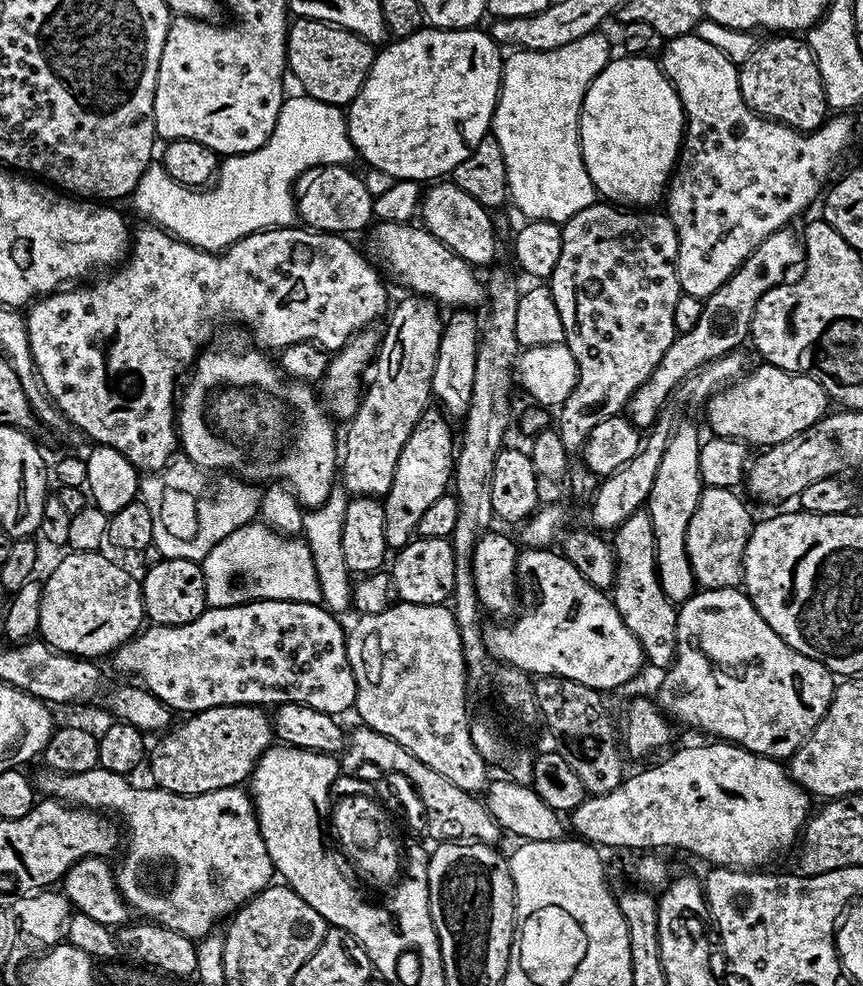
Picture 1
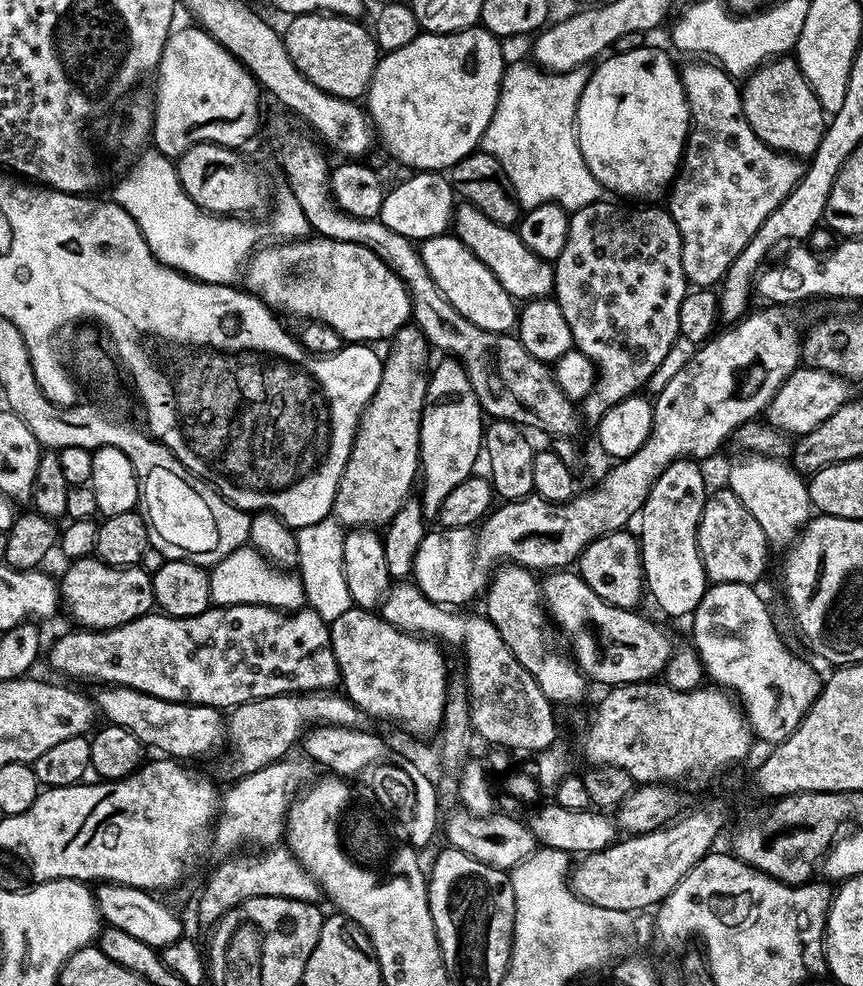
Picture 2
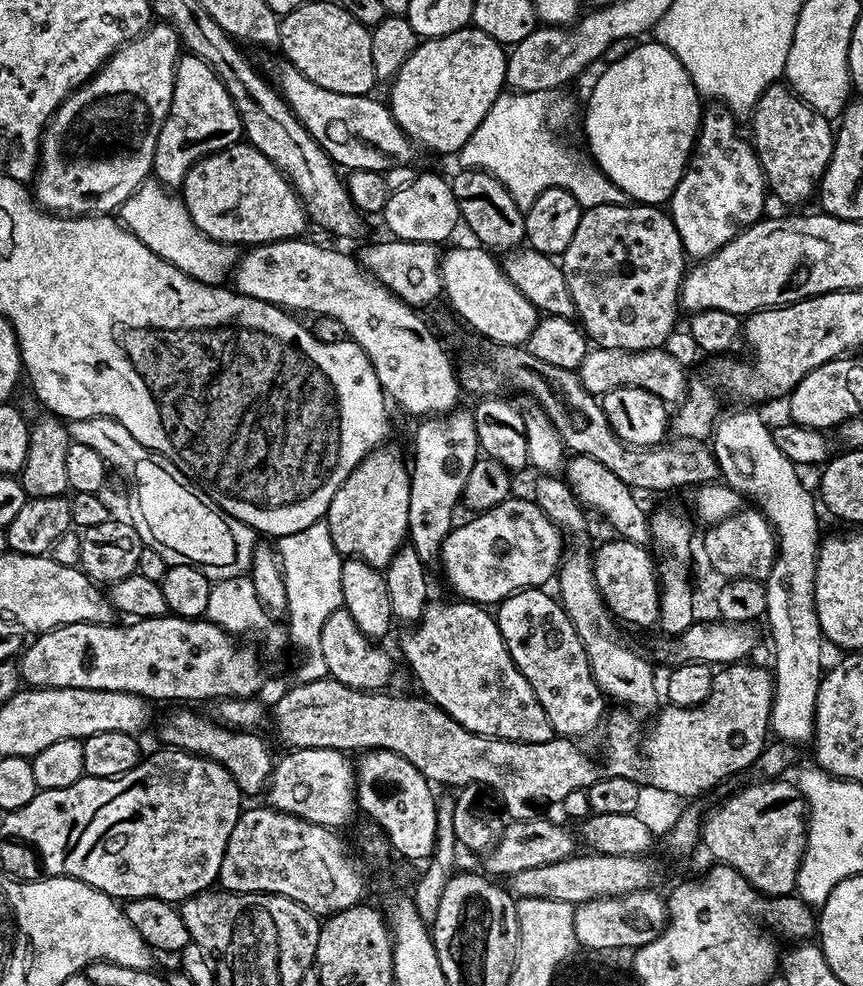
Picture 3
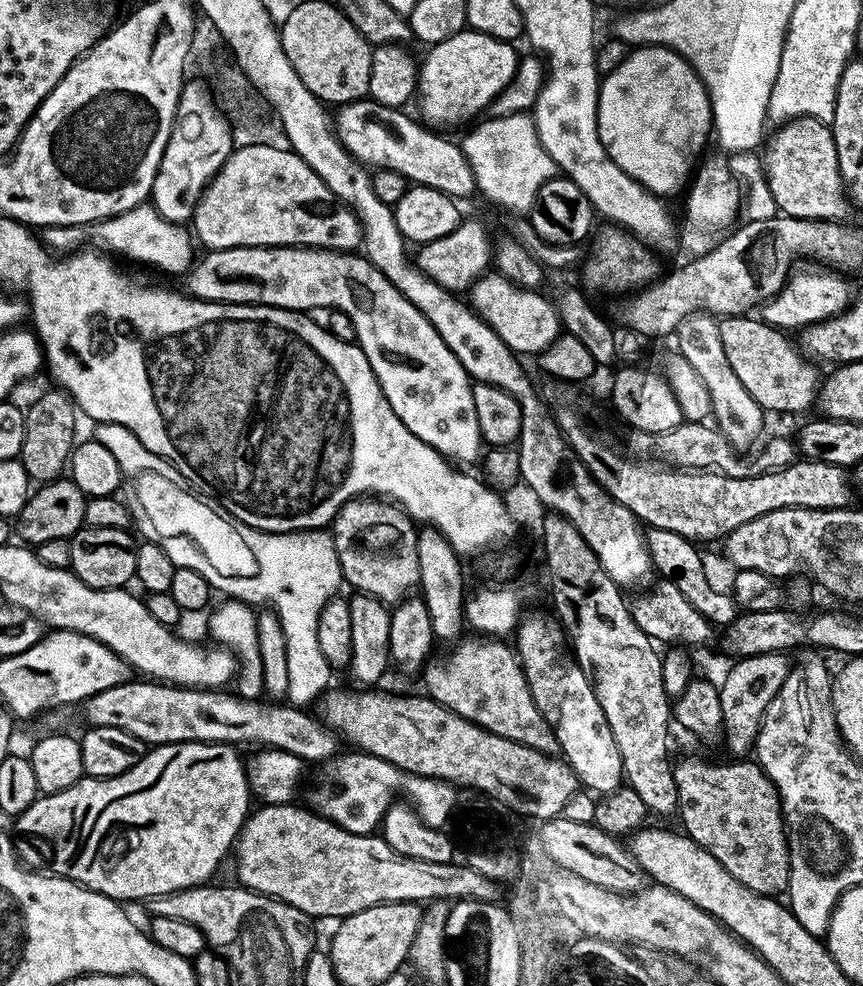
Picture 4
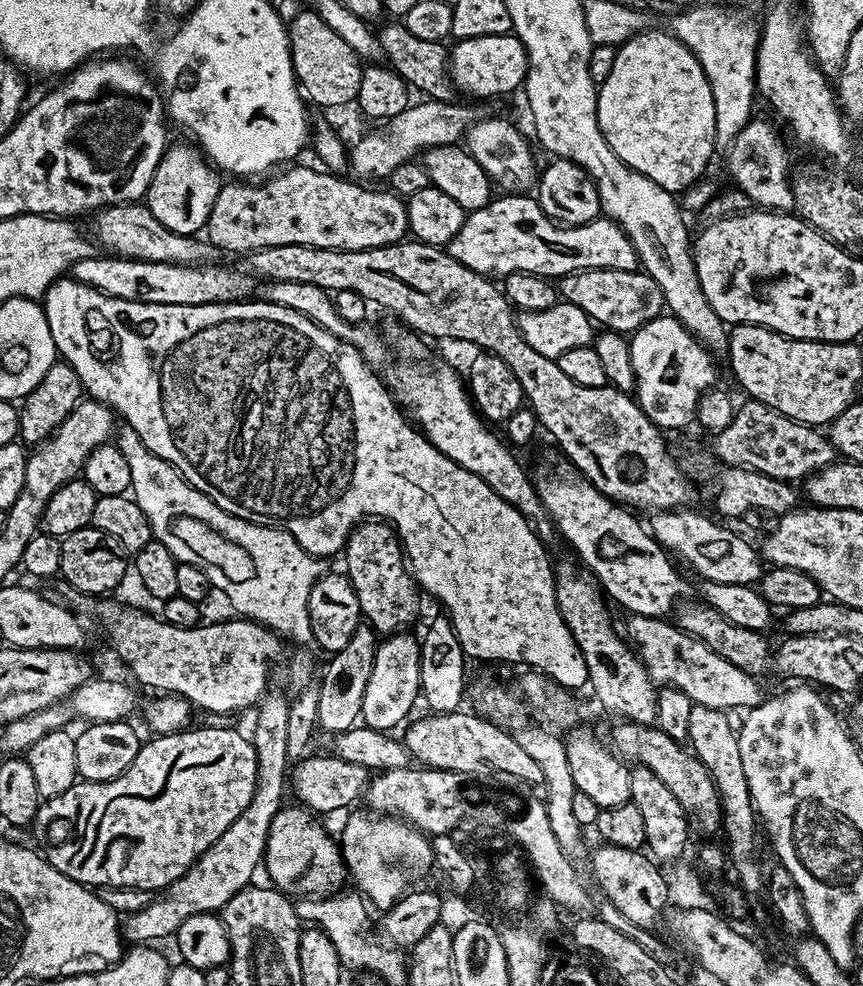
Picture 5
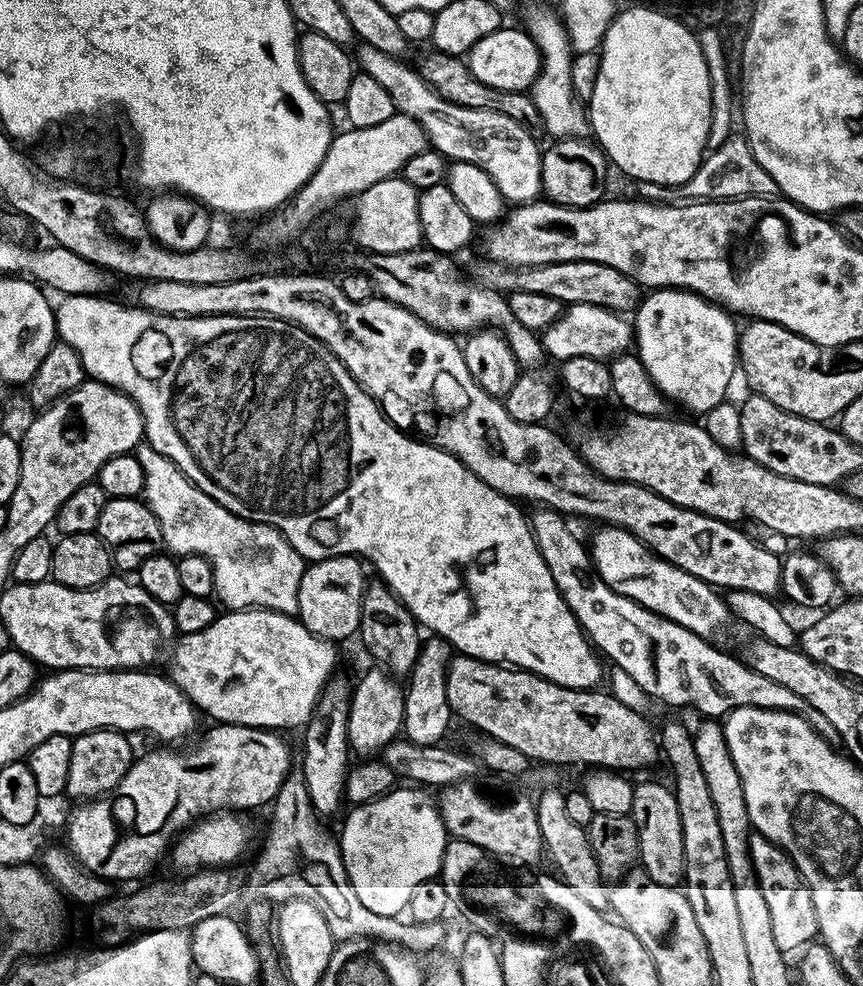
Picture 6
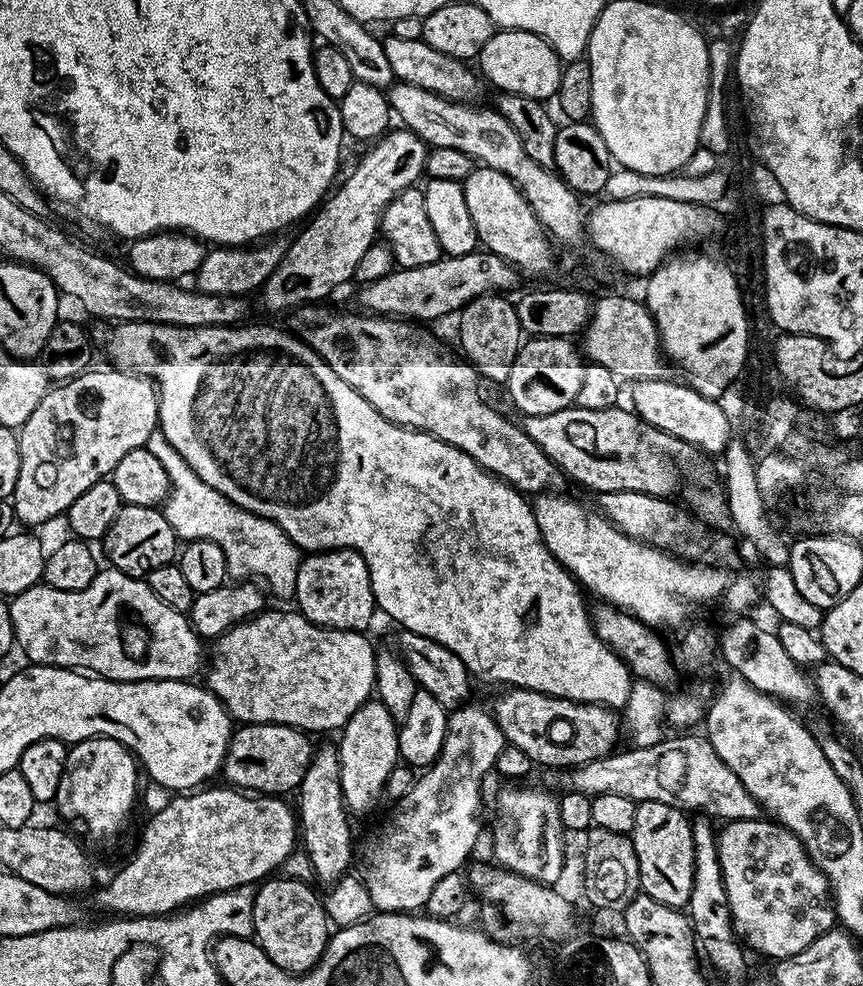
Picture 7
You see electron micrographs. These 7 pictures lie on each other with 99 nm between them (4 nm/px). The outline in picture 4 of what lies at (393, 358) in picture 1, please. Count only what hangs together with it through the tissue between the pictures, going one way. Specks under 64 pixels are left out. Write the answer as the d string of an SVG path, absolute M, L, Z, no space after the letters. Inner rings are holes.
M383 498L347 500L332 519L330 531L345 585L357 593L395 606L420 583L418 574L417 525L403 508Z

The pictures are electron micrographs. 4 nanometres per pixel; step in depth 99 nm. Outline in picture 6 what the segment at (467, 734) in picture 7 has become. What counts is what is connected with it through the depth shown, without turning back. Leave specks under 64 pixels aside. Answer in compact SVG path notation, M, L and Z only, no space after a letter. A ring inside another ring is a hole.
M396 786L375 800L355 805L345 818L340 834L338 832L341 858L349 881L359 901L376 915L399 917L403 908L415 901L418 886L439 877L450 833L440 816L437 797L431 794L420 786Z

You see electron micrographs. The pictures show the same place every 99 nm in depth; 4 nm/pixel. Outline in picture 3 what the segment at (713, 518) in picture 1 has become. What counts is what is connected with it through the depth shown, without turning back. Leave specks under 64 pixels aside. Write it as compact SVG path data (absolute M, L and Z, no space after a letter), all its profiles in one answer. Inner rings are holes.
M741 510L722 522L711 525L704 536L704 556L708 564L723 578L767 581L776 561L776 533L764 513Z

